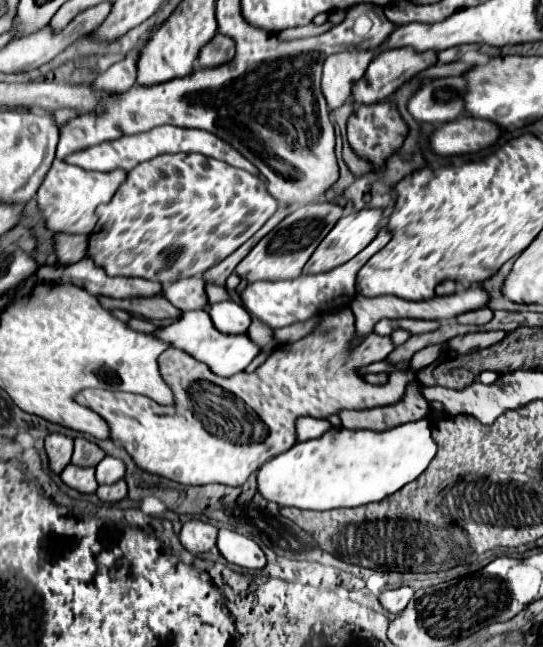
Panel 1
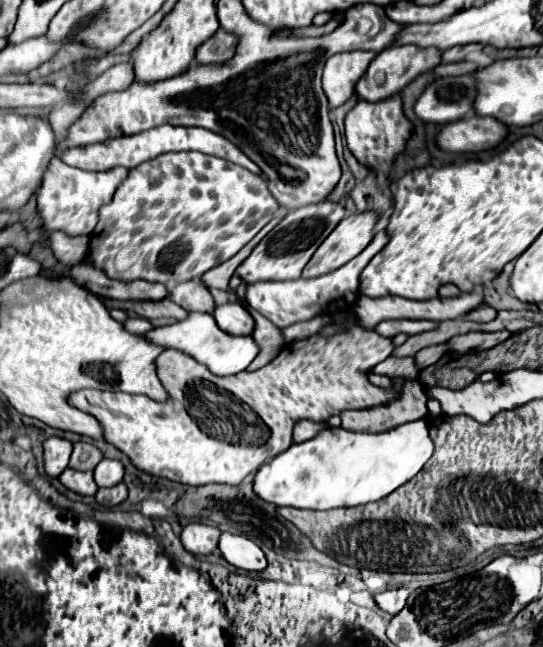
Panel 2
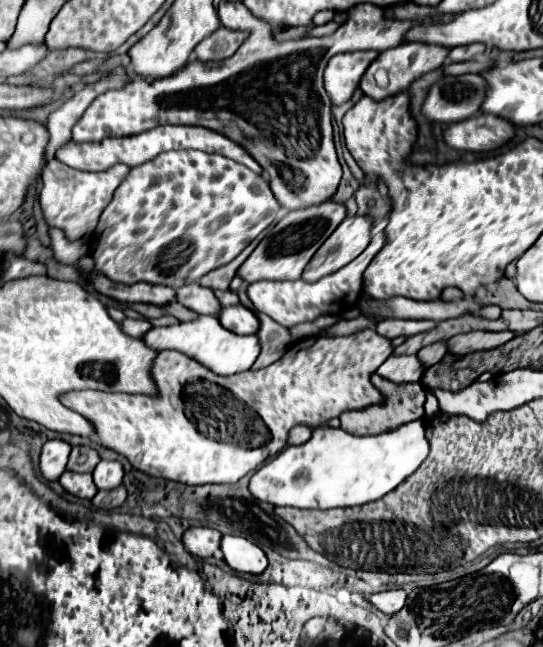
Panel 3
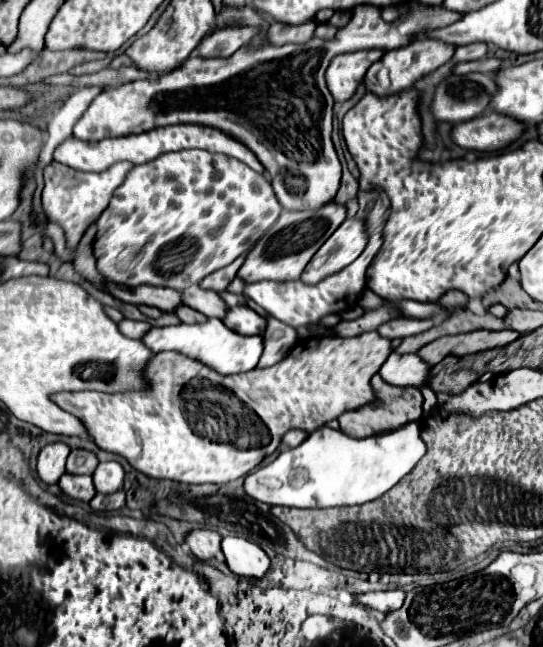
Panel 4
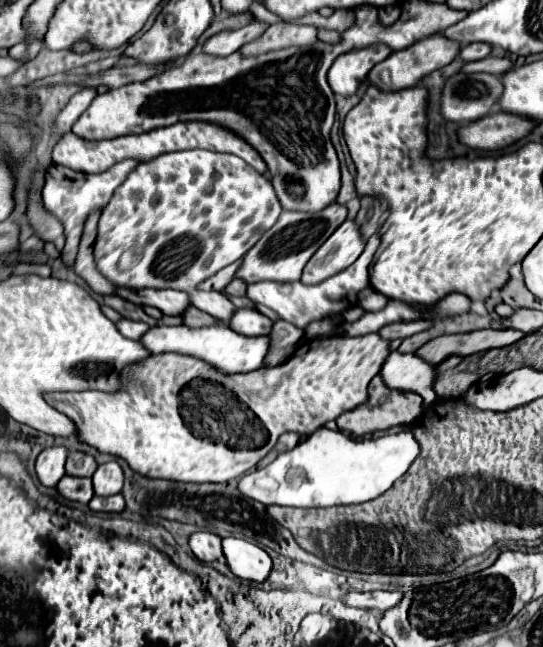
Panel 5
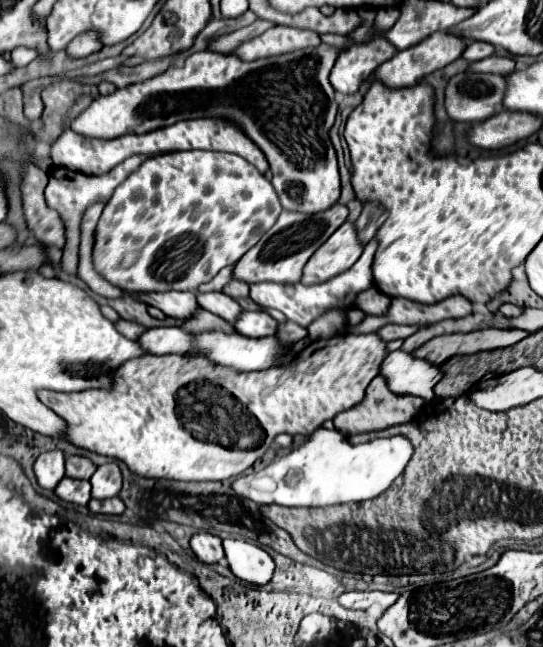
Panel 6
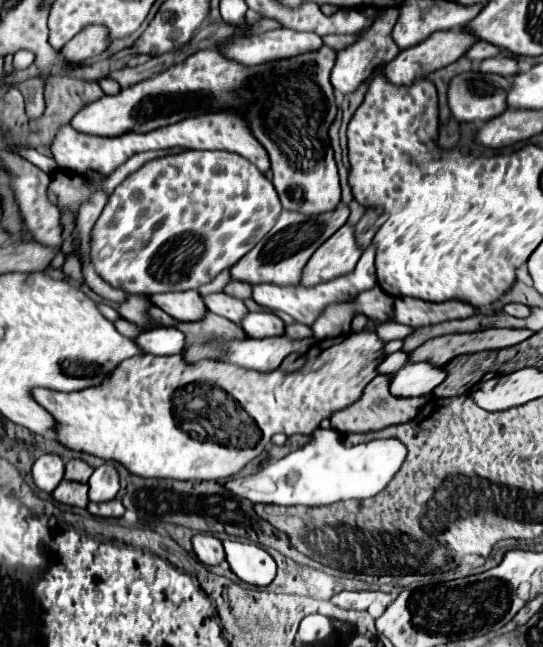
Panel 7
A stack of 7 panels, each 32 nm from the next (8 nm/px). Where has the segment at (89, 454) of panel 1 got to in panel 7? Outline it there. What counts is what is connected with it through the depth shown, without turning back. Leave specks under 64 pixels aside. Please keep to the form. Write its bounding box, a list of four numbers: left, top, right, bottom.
[64,460,94,482]

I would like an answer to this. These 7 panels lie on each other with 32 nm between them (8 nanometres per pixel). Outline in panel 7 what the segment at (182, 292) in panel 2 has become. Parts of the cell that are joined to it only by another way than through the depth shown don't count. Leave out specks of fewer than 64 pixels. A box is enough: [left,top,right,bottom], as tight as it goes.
[204,292,250,324]

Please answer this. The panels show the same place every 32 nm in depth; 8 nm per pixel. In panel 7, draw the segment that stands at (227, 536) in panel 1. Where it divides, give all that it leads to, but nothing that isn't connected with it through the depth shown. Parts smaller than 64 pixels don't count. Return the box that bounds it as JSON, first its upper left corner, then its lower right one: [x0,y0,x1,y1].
[224,540,276,586]

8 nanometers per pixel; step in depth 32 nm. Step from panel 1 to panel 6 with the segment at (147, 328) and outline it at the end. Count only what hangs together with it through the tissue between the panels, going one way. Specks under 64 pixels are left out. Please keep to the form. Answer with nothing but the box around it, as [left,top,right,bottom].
[115,318,144,340]

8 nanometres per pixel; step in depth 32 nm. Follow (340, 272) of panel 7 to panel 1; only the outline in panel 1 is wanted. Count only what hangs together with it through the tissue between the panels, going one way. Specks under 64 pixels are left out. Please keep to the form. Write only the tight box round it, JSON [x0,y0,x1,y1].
[304,210,382,274]

